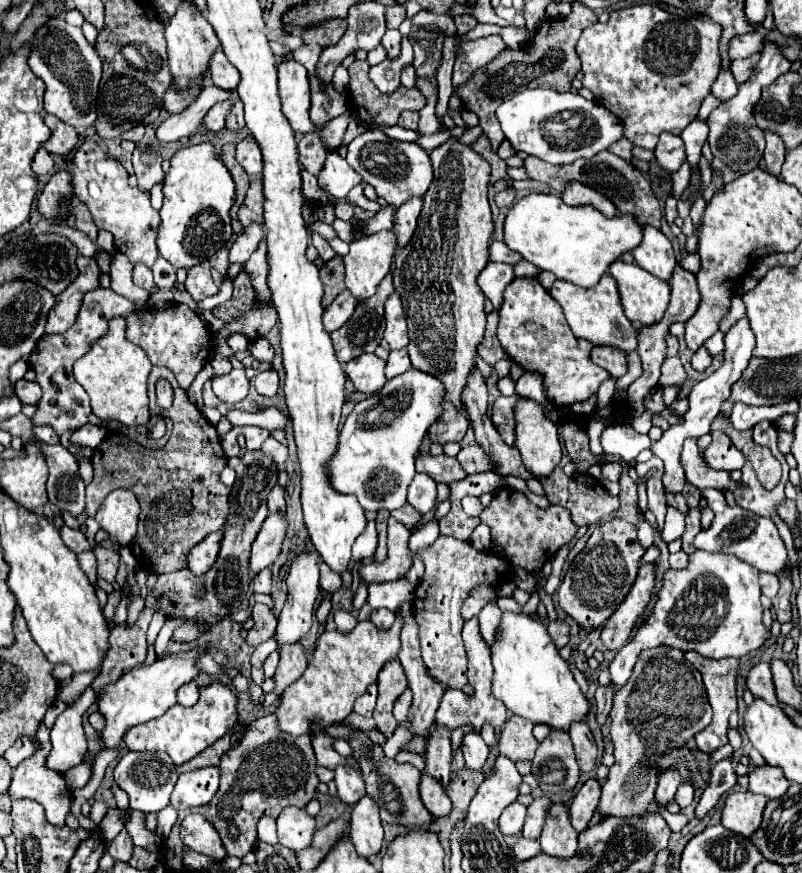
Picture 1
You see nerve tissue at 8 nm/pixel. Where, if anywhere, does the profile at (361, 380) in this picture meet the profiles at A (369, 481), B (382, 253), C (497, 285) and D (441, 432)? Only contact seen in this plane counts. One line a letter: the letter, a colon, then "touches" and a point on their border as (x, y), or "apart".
A: touches (379, 390)
B: apart
C: apart
D: apart

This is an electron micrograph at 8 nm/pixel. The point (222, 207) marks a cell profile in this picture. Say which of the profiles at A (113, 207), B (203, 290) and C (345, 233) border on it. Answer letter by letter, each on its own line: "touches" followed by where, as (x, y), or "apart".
A: touches (157, 234)
B: touches (197, 264)
C: apart

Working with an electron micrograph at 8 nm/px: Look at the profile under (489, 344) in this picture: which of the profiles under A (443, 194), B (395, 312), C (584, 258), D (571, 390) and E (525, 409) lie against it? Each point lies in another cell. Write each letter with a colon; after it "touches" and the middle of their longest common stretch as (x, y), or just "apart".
A: touches (482, 335)
B: apart
C: apart
D: touches (497, 336)
E: apart

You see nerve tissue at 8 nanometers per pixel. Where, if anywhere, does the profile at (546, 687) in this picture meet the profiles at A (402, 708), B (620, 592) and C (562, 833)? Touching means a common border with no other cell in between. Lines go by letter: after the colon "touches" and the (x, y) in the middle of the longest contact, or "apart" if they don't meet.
A: apart
B: apart
C: apart

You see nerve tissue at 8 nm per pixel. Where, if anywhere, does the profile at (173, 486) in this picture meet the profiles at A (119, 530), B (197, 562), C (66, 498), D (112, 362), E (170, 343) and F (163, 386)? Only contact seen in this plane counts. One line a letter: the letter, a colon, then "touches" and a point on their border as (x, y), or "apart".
A: touches (110, 493)
B: touches (198, 544)
C: touches (84, 497)
D: touches (147, 393)
E: touches (173, 375)
F: touches (154, 393)

